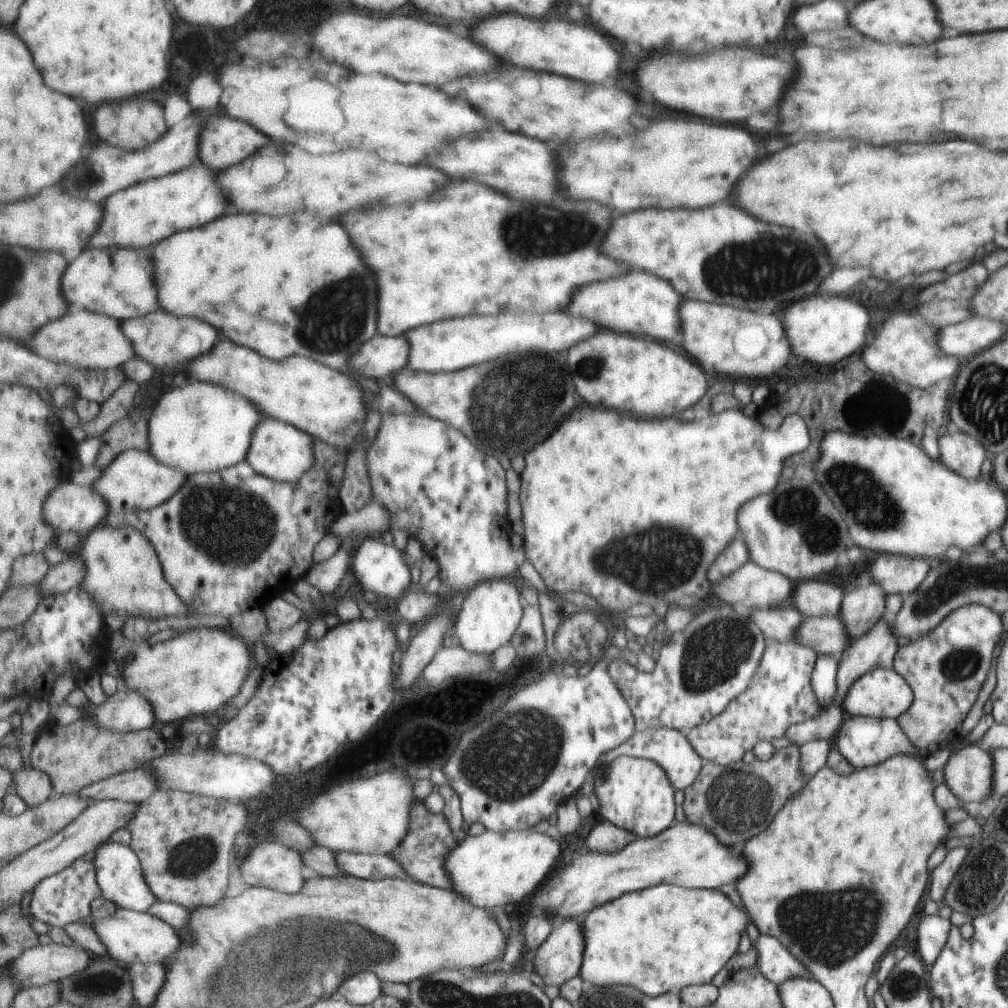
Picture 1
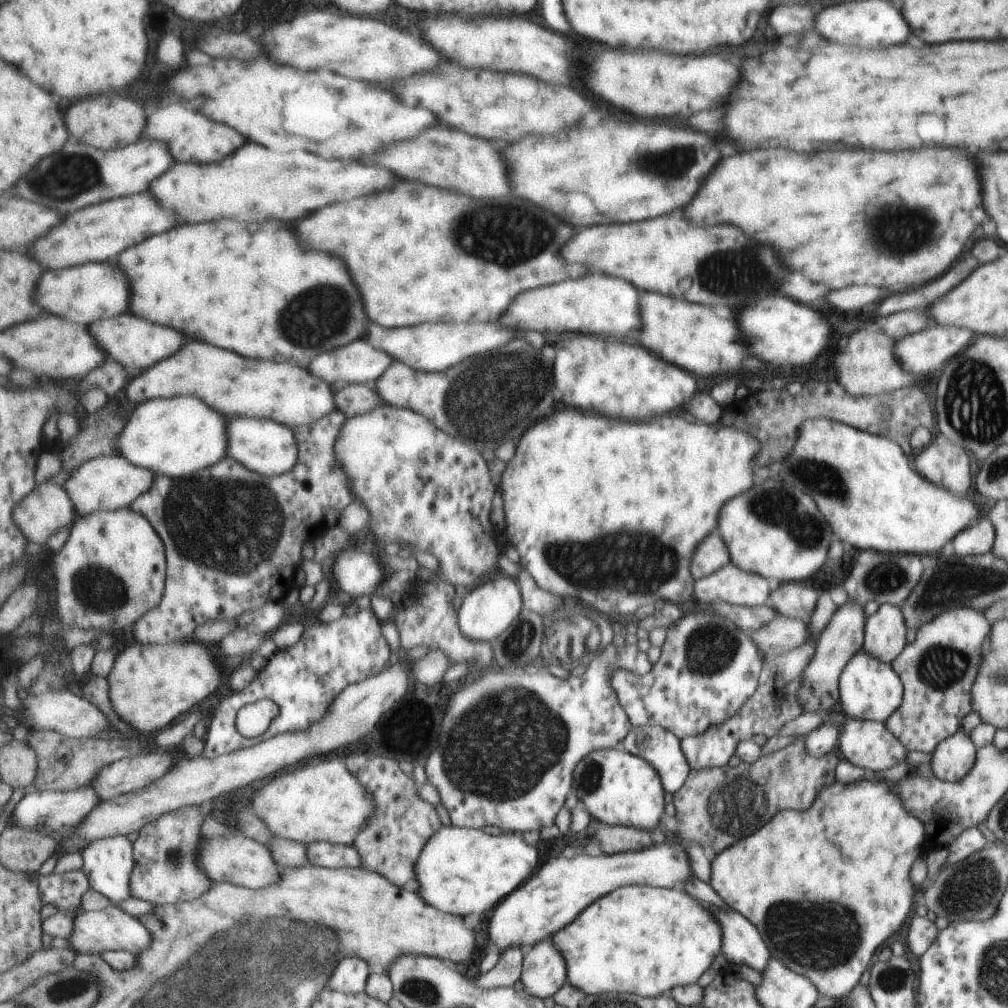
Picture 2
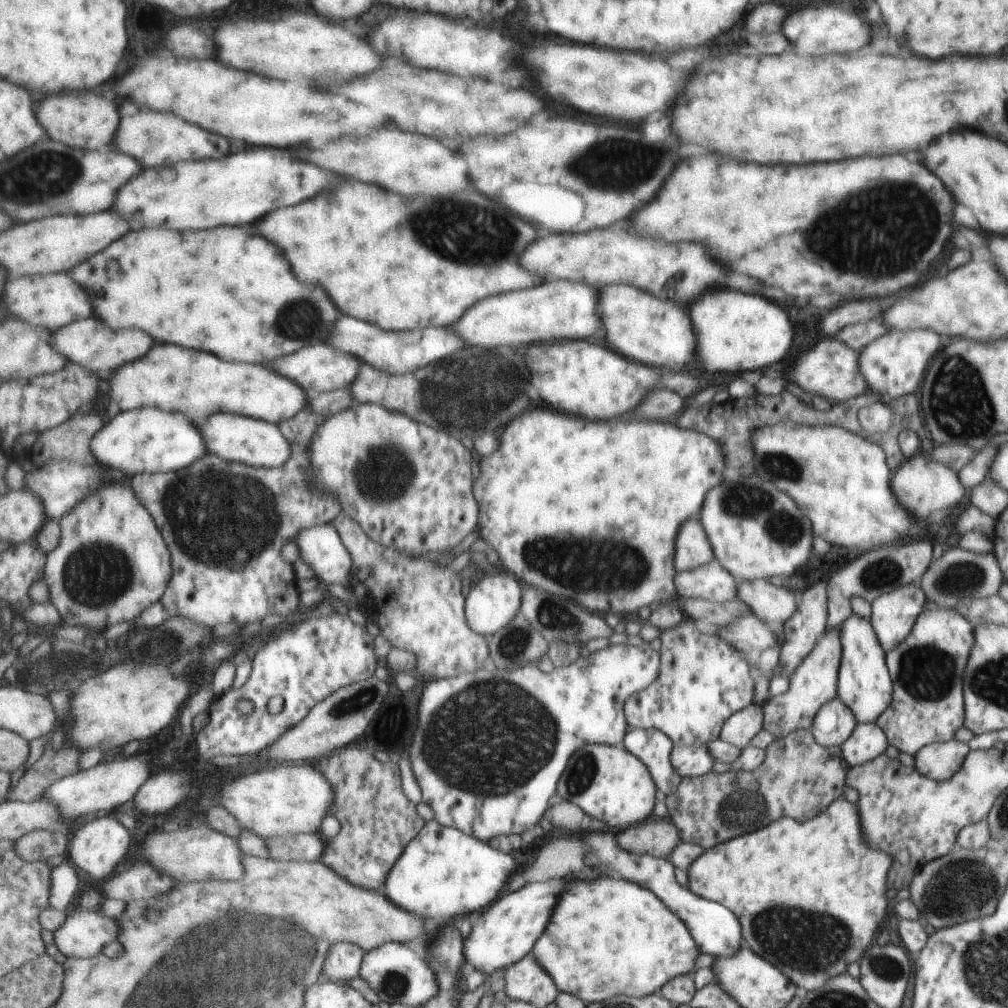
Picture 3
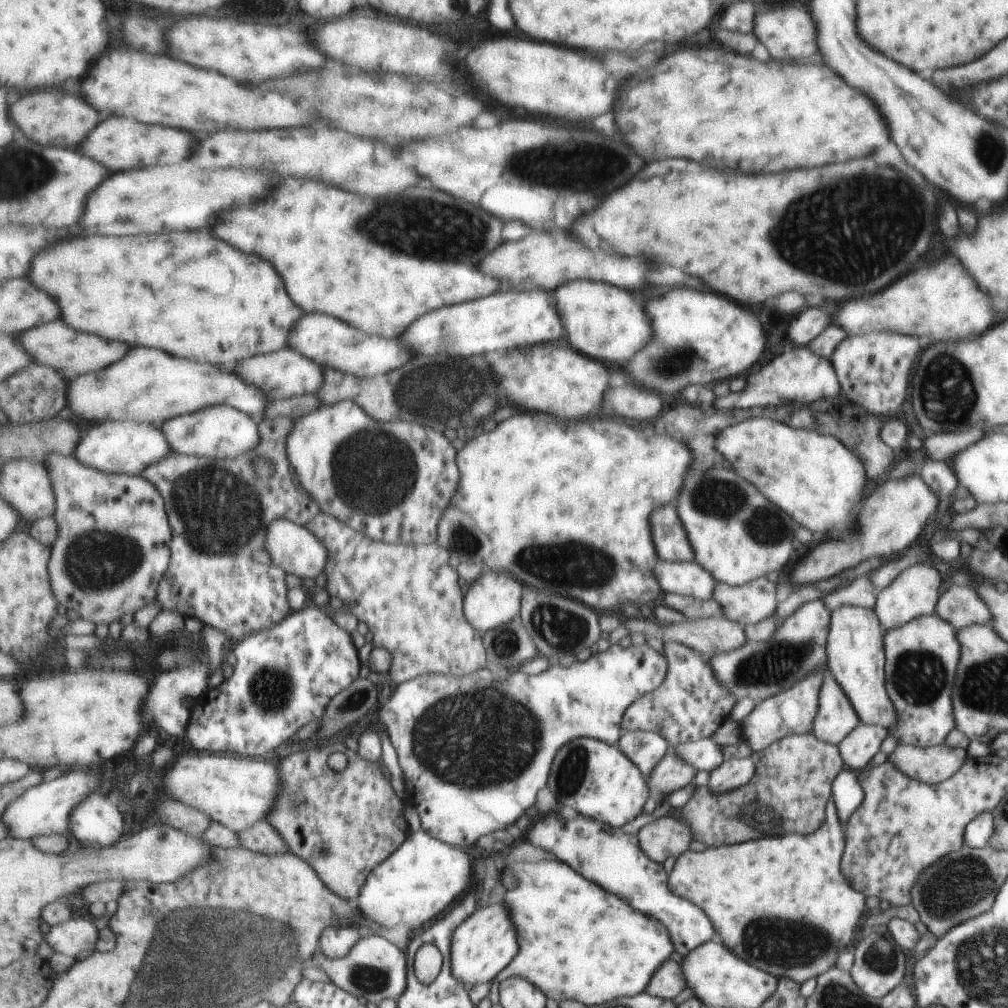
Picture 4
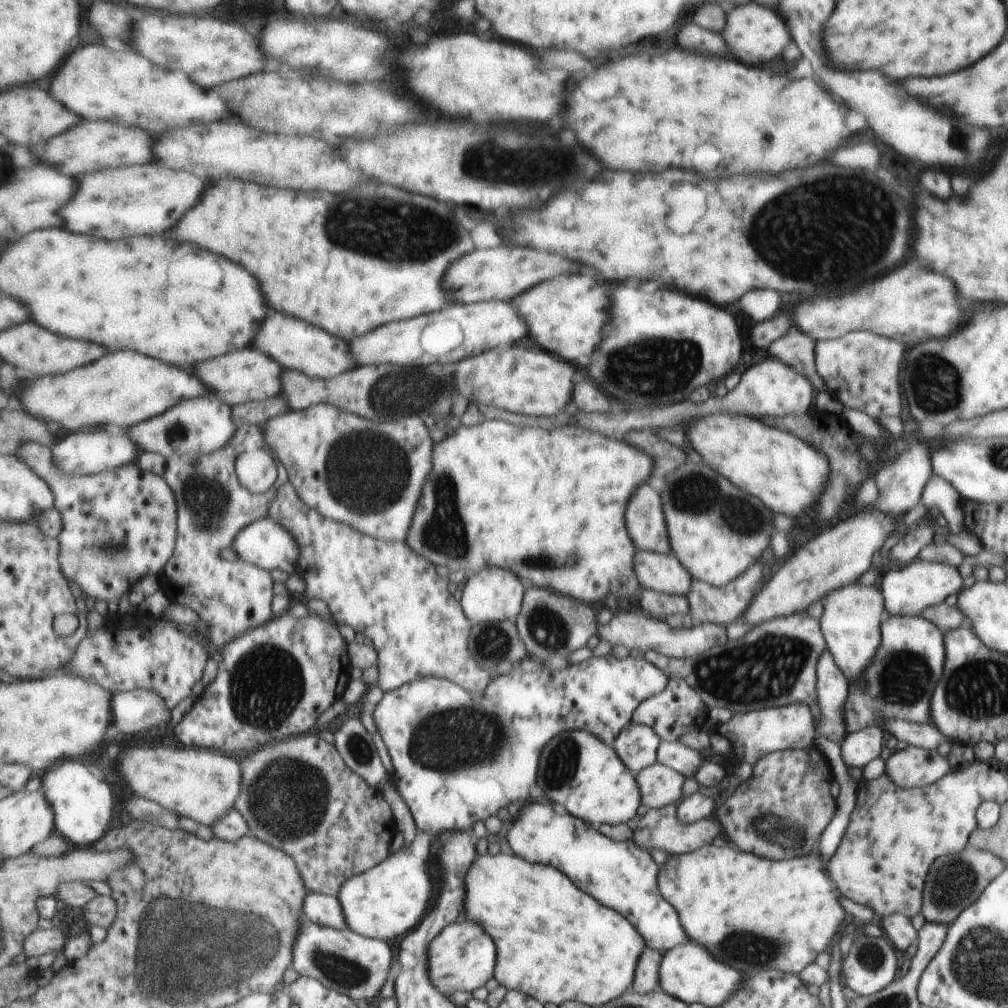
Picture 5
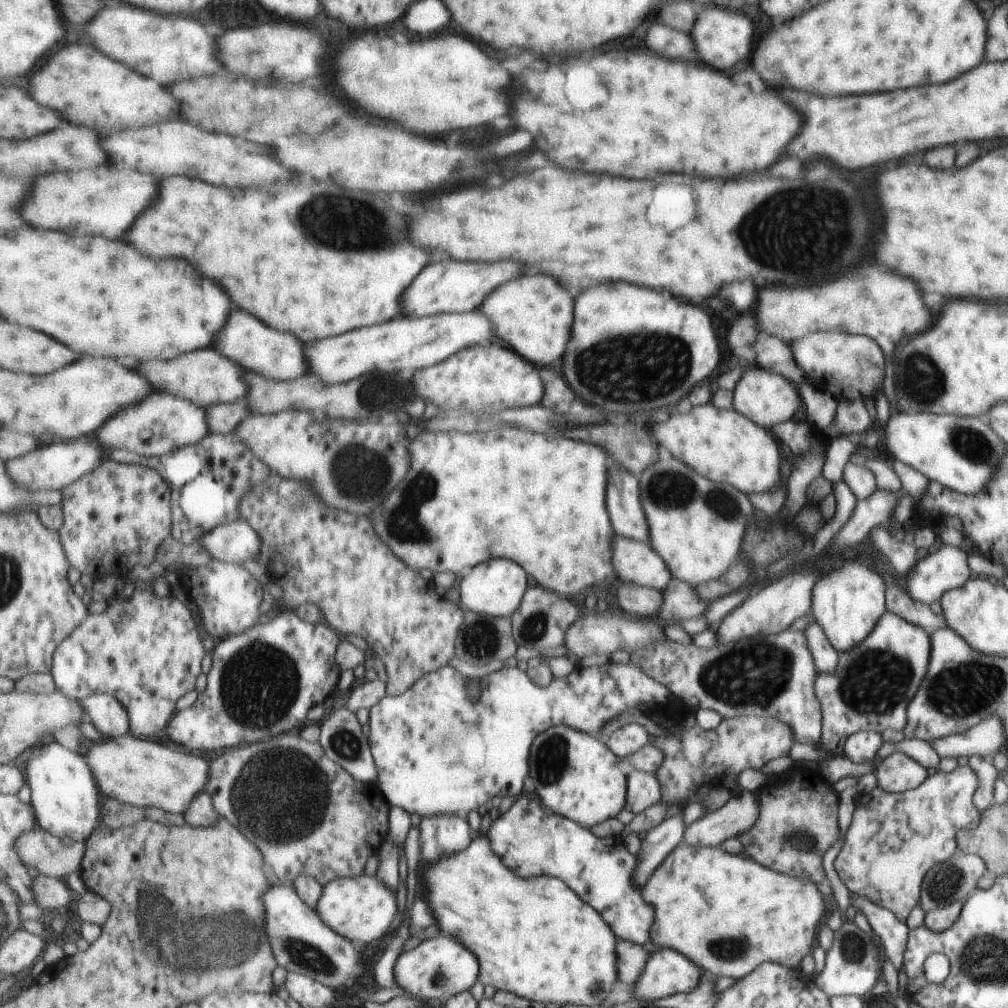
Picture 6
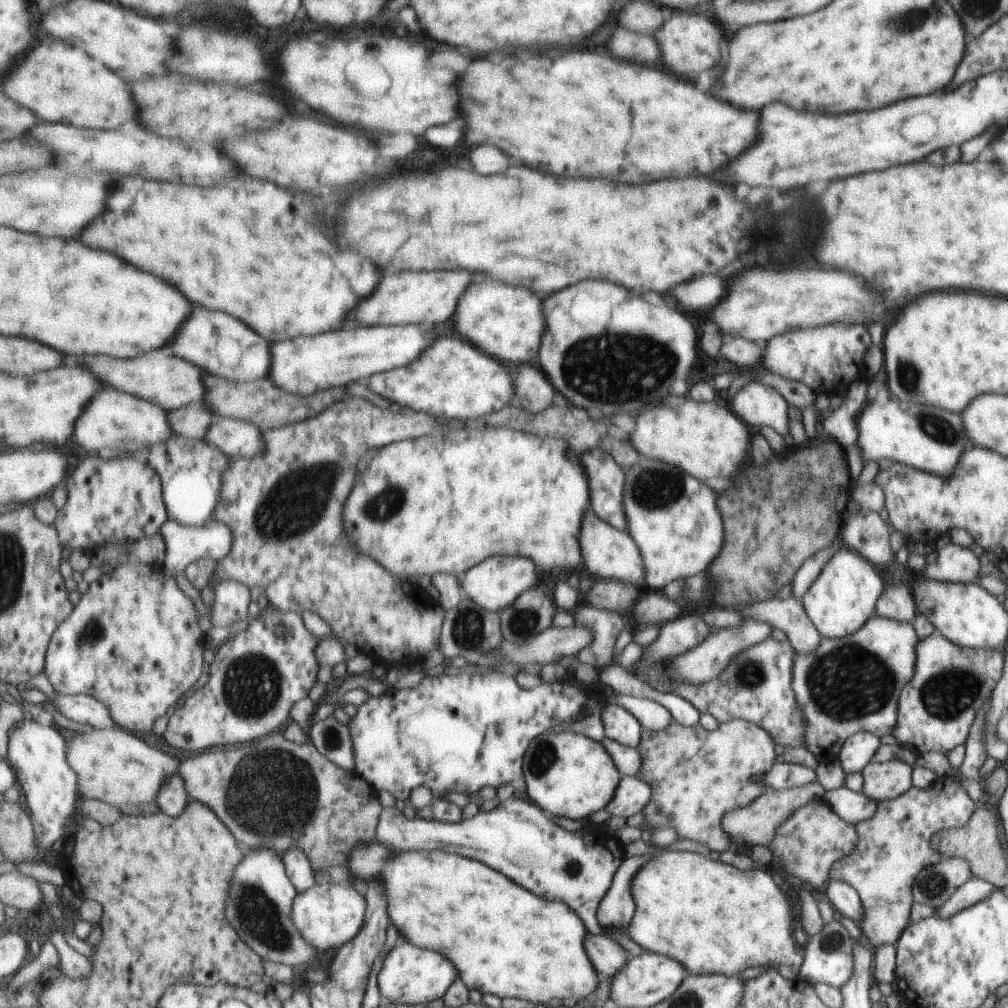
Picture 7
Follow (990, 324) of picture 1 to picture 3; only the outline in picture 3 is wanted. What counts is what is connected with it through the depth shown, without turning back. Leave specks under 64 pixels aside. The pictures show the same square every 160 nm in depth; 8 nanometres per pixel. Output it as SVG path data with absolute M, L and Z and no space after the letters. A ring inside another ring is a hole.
M889 329L873 342L868 342L858 350L858 371L866 382L866 388L873 394L879 394L879 402L887 405L891 400L907 396L917 390L923 370L927 368L931 356L937 352L937 348L941 348L941 338L932 330L898 331Z

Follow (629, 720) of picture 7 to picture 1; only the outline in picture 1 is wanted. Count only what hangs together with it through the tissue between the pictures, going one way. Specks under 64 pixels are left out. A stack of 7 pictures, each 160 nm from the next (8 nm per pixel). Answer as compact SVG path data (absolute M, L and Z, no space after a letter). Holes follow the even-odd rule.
M672 728L645 729L641 732L634 732L633 738L629 738L629 742L623 742L621 746L617 746L617 750L613 750L613 754L605 754L605 756L615 760L615 754L617 756L623 754L620 756L645 758L655 762L668 776L672 786L675 786L676 790L682 791L688 789L696 781L703 768L703 762L696 754L695 748L688 742L687 736Z

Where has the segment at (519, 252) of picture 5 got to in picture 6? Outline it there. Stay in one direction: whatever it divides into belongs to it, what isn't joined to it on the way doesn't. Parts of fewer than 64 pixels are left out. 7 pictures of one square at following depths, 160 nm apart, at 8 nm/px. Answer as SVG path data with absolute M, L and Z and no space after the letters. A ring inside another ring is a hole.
M443 260L437 264L426 266L416 279L413 279L408 289L404 290L401 299L401 317L424 317L445 313L464 313L475 310L496 286L511 281L517 274L517 266L511 262L453 262Z

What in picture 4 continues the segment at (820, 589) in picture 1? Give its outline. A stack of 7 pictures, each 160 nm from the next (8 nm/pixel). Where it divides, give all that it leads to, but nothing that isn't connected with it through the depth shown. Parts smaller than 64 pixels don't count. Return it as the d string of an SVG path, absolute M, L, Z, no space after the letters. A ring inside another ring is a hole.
M765 576L744 585L715 583L710 598L720 606L721 616L744 627L774 613L774 584Z

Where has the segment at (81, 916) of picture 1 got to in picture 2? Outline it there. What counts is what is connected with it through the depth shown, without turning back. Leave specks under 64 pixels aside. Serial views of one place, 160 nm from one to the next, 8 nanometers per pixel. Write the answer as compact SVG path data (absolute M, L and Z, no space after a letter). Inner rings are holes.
M55 870L49 875L46 874L39 876L39 894L41 894L43 904L55 904L61 912L76 914L82 910L83 897L91 889L92 887L89 879L83 870Z

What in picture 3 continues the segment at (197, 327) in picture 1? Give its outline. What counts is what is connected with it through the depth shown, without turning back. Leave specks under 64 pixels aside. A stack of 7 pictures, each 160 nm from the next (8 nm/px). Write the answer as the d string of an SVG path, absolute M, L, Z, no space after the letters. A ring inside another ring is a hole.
M97 317L69 323L69 326L62 326L53 334L55 350L65 354L69 362L91 370L101 380L105 378L108 380L123 365L145 357L145 354L151 350L151 346L153 346L153 338L143 330L109 330L97 320Z

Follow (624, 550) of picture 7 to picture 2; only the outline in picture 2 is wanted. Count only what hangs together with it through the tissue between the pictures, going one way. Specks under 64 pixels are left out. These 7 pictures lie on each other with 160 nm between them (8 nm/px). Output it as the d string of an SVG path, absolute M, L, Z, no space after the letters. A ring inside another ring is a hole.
M729 562L711 574L694 579L692 596L705 604L723 601L748 607L765 605L772 585L770 580L739 570Z

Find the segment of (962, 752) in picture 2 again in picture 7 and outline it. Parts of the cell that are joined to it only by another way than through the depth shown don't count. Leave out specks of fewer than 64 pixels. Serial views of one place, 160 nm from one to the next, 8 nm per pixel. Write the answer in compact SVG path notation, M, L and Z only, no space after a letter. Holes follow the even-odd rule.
M900 760L869 761L861 770L861 792L876 803L897 798L911 788L911 766Z

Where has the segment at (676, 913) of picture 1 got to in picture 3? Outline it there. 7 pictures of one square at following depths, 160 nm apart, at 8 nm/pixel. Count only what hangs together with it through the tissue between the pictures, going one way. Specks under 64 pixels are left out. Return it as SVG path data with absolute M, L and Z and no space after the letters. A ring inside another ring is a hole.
M601 876L598 880L591 879L590 881L573 879L566 886L566 890L563 889L558 894L556 904L552 908L552 916L549 917L544 932L540 934L530 953L533 955L535 962L542 969L544 968L544 971L550 976L559 993L576 996L586 1006L589 1003L605 1001L616 996L627 995L628 997L641 998L655 991L659 992L660 988L671 978L690 972L693 960L698 955L695 945L697 944L693 942L692 935L689 934L684 923L651 891L645 890L642 885L620 879L619 877L609 878L609 876Z

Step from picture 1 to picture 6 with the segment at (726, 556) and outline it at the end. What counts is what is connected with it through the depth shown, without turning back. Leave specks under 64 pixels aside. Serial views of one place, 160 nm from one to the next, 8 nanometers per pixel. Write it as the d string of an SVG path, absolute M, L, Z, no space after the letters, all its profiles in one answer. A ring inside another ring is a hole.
M619 465L609 466L609 494L605 494L605 506L609 506L609 522L615 535L647 542L648 524L638 497L637 478Z

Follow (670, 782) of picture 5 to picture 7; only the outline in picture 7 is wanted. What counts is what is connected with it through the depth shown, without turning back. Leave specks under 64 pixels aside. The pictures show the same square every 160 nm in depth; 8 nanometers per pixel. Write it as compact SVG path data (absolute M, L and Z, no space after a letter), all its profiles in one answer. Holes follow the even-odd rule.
M622 776L616 786L615 796L604 806L604 811L609 816L626 819L643 810L649 800L651 800L651 787L648 783L635 776Z

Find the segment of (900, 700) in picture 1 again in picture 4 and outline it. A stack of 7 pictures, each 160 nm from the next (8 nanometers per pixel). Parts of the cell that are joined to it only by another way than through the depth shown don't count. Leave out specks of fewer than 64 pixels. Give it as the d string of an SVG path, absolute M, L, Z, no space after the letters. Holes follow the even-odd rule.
M840 606L831 611L828 622L827 665L855 711L859 724L879 725L889 731L896 726L898 714L883 688L883 643L881 626L874 609Z

